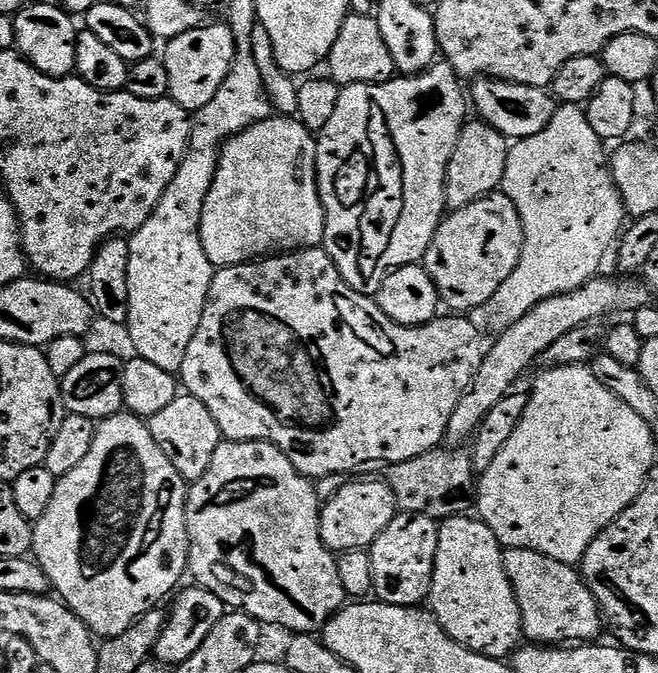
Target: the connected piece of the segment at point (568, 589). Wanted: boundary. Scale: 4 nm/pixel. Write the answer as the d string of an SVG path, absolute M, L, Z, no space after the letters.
M510 548L504 553L506 574L512 583L516 601L520 607L522 632L529 641L540 646L576 646L581 642L596 642L601 639L602 613L598 602L584 585L583 575L573 565L563 564L554 558L546 558L546 554L538 554L525 548Z

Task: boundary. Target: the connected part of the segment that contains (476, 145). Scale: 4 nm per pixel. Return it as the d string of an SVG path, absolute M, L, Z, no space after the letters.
M476 118L473 121L473 124L472 121L465 123L462 134L458 138L458 146L454 146L450 166L446 170L444 199L447 207L452 210L465 208L484 196L491 196L504 183L509 139L485 124L483 120Z

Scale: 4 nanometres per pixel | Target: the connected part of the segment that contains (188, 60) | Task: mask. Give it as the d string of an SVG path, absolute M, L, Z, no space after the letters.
M205 23L186 34L178 34L178 38L167 41L168 48L162 53L166 72L170 74L170 90L168 96L188 113L196 113L206 102L218 94L222 82L230 74L230 68L236 57L236 39L227 23Z

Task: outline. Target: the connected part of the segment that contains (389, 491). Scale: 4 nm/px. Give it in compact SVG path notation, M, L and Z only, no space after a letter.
M383 479L341 483L334 498L323 501L320 509L322 542L333 554L371 549L372 543L398 515L394 490Z

